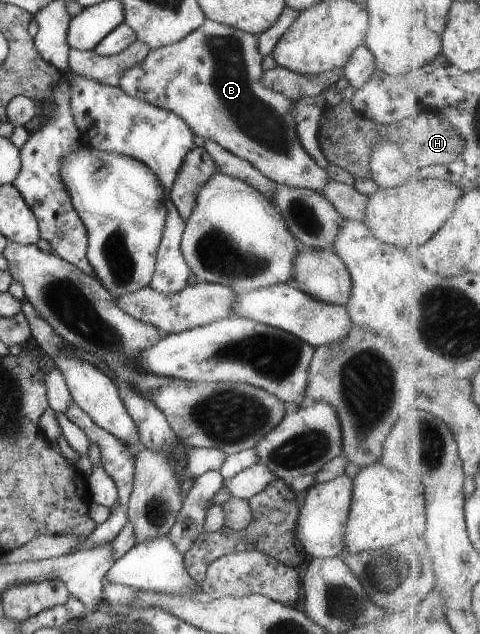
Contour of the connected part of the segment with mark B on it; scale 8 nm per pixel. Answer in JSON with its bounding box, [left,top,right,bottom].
[118,19,327,193]

